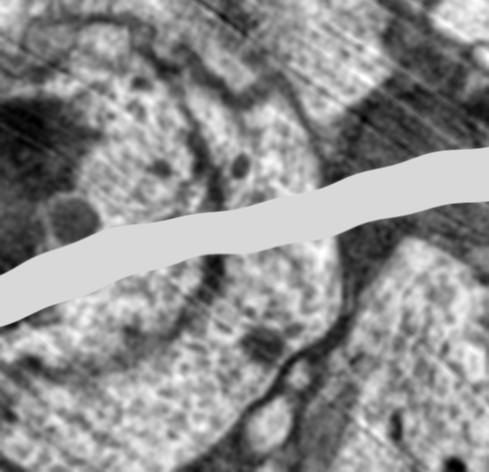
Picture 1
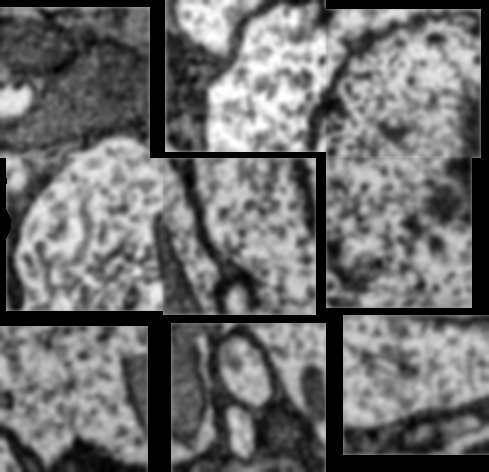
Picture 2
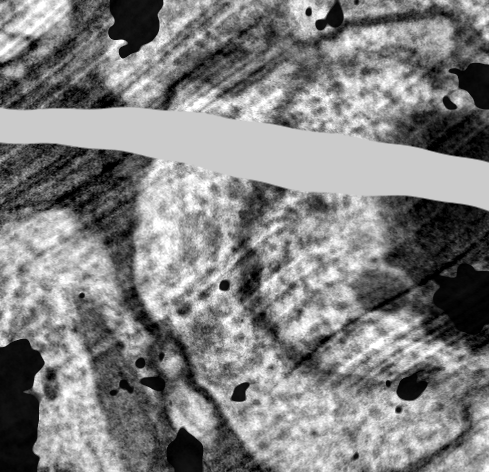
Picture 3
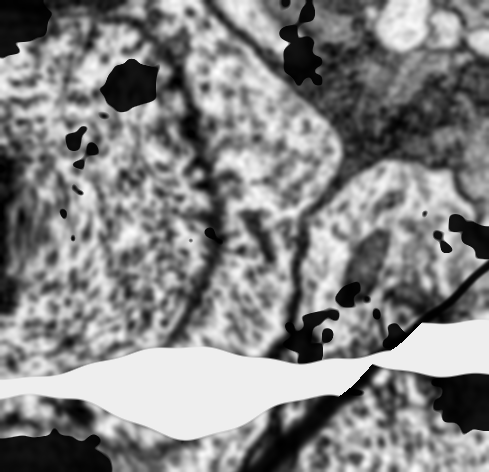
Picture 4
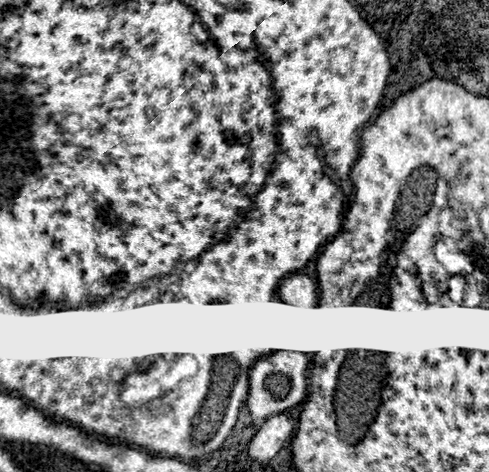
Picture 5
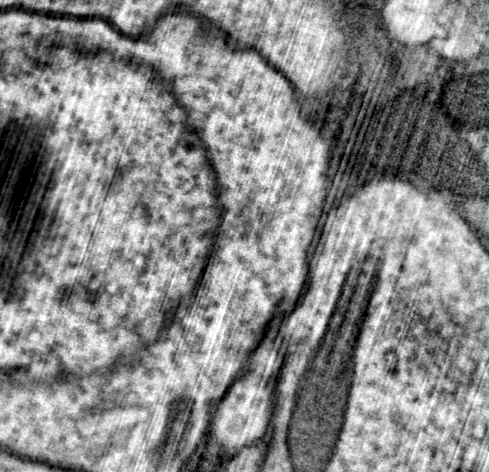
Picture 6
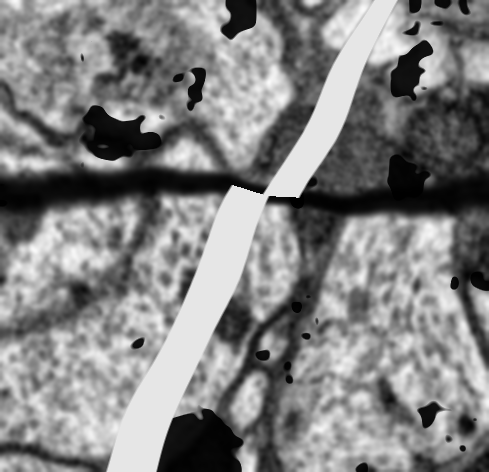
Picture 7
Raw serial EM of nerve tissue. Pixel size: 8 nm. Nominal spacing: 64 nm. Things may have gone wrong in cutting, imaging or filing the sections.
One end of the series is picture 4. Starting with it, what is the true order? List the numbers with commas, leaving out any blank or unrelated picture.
4, 5, 6, 2, 3, 1, 7

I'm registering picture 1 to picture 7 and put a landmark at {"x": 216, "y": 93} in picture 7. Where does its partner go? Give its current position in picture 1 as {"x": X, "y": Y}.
{"x": 303, "y": 63}

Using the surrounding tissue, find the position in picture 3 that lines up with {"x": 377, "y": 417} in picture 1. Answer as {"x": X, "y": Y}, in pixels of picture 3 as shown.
{"x": 71, "y": 381}

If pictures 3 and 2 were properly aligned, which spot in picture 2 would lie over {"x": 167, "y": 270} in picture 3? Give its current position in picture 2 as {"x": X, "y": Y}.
{"x": 227, "y": 191}

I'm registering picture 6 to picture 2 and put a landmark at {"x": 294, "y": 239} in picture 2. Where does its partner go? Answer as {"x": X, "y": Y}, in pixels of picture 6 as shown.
{"x": 216, "y": 287}

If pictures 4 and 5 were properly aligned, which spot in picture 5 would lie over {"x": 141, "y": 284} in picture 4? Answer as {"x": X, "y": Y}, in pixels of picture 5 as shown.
{"x": 183, "y": 204}

